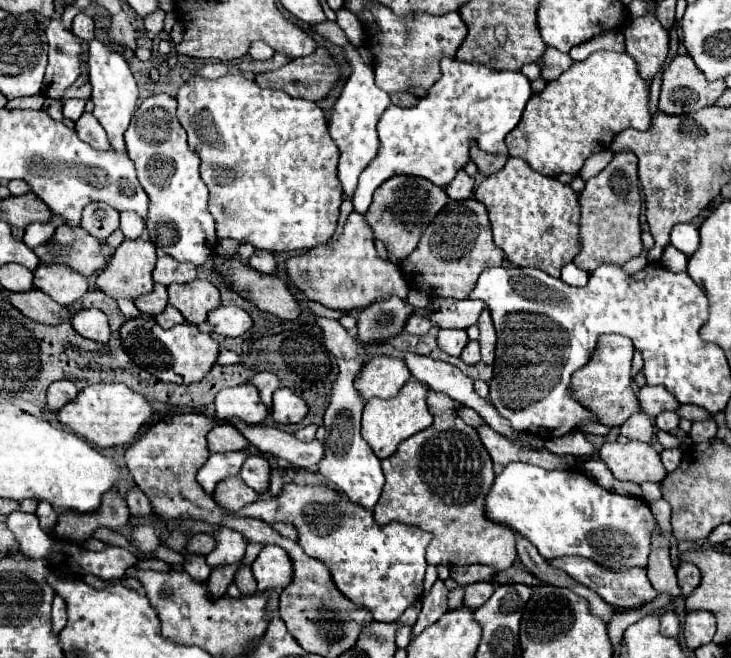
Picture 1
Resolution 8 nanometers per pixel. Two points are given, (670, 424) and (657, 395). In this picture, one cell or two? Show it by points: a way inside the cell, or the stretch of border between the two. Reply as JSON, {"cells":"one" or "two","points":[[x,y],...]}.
{"cells":"two","points":[[653,419],[657,417],[657,415],[660,415],[663,411],[677,410]]}

